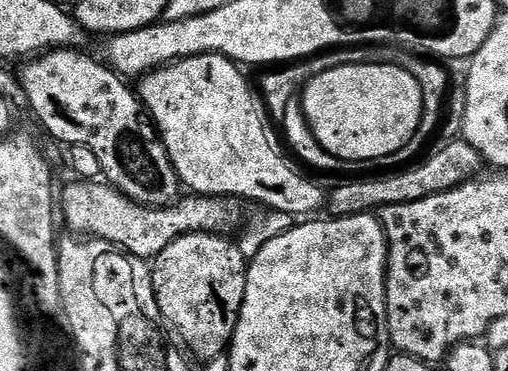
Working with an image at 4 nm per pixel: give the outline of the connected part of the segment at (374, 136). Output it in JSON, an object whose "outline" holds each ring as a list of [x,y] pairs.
{"outline":[[[400,64],[337,65],[326,73],[318,72],[303,90],[303,108],[317,142],[332,157],[346,163],[381,161],[399,152],[423,125],[421,85]]]}

